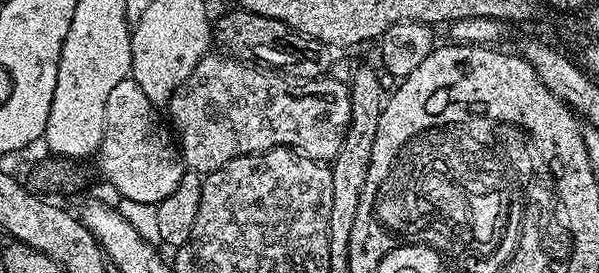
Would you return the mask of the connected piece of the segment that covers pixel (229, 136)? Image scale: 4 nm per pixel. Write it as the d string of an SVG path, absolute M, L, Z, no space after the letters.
M222 53L204 55L175 90L169 104L169 123L177 136L177 146L184 163L190 170L210 173L237 157L258 155L260 151L271 151L274 147L298 151L305 158L316 161L334 159L351 124L351 97L344 80L342 83L331 78L288 77L259 65L241 63Z

